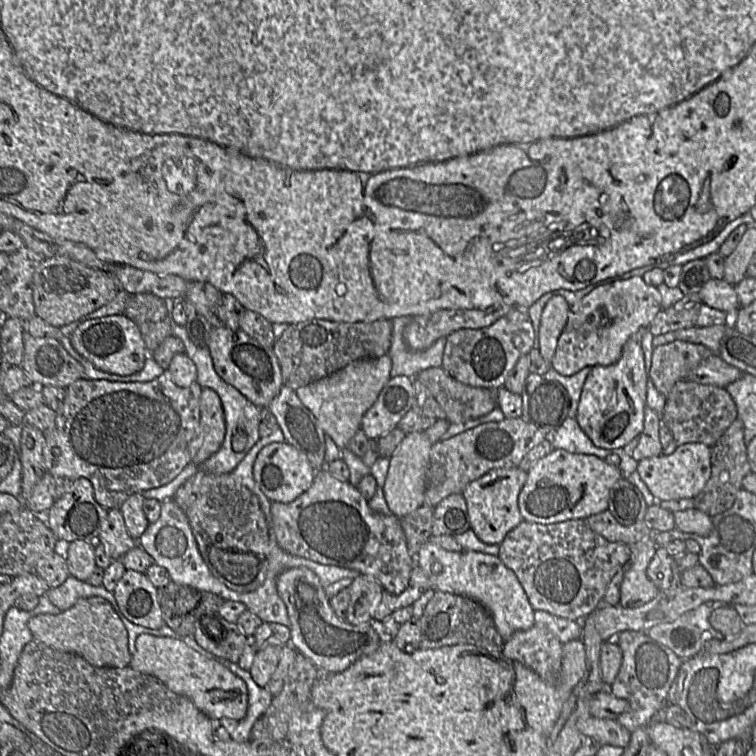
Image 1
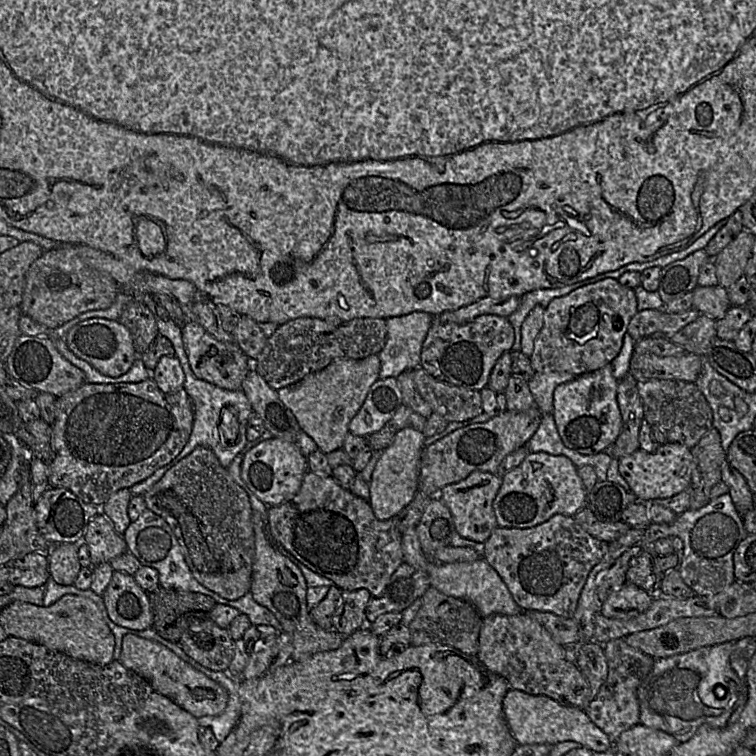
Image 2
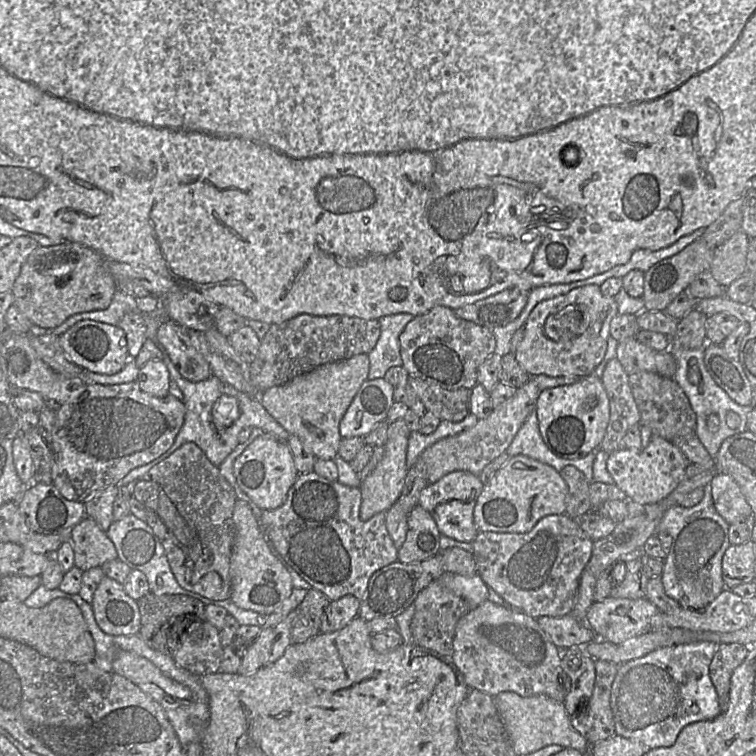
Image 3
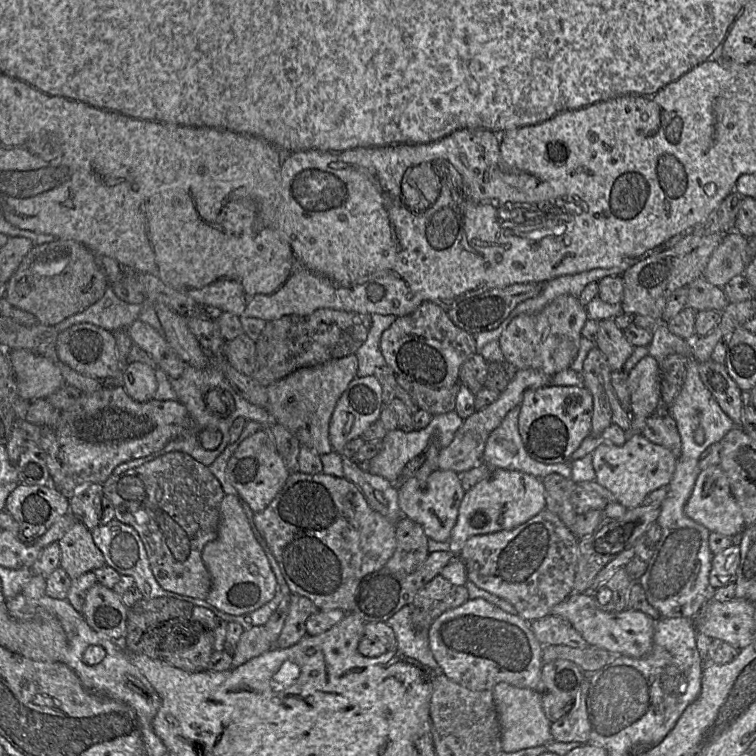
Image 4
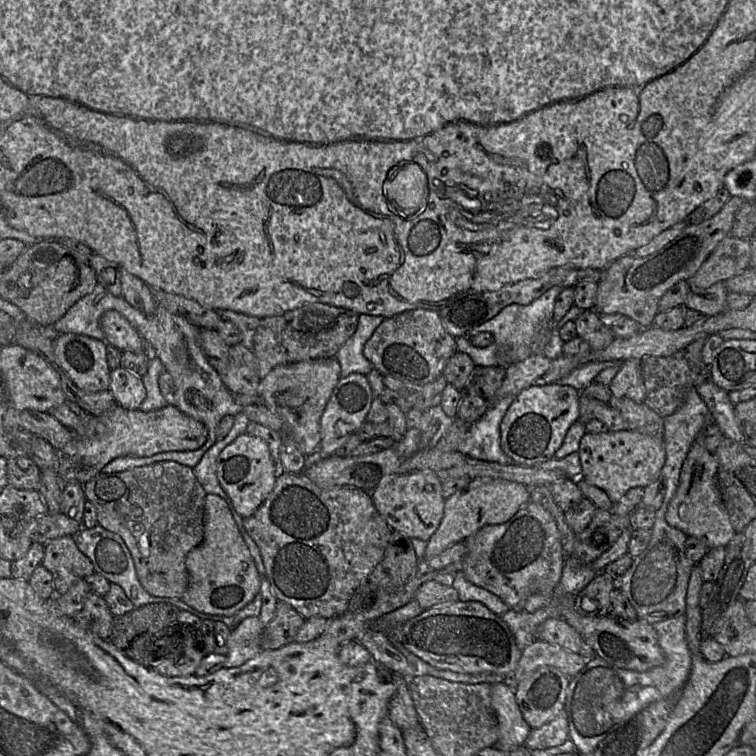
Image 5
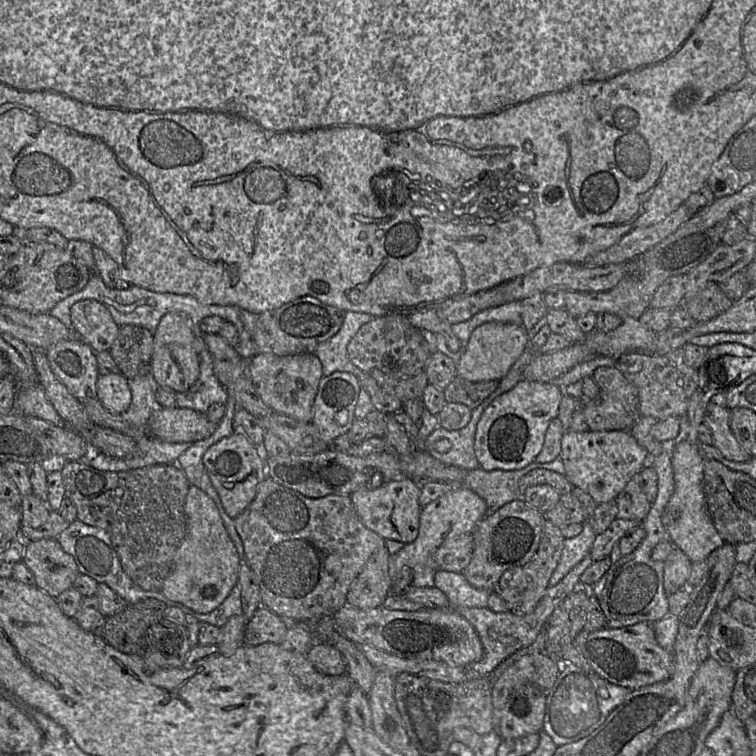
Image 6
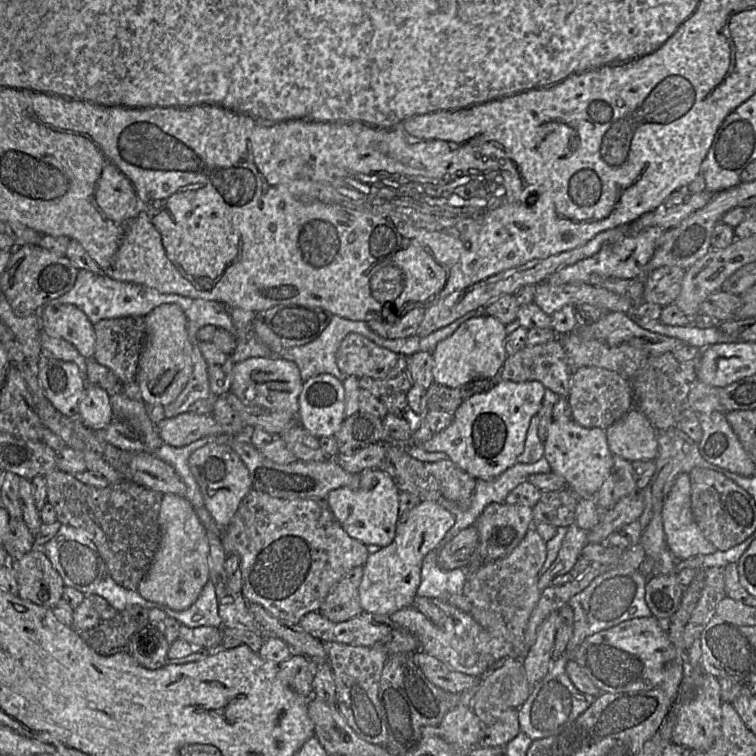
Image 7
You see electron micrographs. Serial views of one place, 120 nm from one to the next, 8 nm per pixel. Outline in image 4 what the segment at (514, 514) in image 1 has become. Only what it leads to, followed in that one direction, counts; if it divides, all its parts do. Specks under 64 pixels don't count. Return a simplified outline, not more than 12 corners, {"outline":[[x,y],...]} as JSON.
{"outline":[[437,469],[396,484],[403,518],[449,541],[466,493]]}

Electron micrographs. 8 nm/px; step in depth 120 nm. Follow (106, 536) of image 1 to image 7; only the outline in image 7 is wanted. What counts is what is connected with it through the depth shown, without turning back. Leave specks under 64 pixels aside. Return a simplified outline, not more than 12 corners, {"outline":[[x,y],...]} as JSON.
{"outline":[[41,547],[9,563],[21,599],[51,608],[63,580]]}

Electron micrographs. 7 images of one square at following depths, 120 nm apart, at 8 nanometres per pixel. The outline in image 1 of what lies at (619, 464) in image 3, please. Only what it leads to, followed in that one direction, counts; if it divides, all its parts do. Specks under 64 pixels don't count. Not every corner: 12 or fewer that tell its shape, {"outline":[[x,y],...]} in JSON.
{"outline":[[679,445],[638,461],[657,501],[694,499],[711,476],[711,447]]}

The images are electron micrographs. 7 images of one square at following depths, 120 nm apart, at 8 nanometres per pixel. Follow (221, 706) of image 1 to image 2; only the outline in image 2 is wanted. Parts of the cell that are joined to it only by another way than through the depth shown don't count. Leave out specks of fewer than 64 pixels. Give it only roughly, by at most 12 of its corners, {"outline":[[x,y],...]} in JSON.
{"outline":[[125,635],[117,660],[196,718],[229,694],[161,643]]}

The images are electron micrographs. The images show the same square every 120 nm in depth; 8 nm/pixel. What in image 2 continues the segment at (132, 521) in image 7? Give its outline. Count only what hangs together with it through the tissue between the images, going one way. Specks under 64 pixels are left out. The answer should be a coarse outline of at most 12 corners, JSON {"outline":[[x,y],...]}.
{"outline":[[196,447],[145,492],[199,583],[249,593],[252,506]]}

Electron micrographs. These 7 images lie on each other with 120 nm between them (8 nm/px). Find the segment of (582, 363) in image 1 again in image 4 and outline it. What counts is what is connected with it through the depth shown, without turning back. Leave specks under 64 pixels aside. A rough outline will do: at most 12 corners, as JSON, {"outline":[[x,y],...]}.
{"outline":[[577,296],[521,314],[498,344],[517,369],[570,369],[588,321]]}

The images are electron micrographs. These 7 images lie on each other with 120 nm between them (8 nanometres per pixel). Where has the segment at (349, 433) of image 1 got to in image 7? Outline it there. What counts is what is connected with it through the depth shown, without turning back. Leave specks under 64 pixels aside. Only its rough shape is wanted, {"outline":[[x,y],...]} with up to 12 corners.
{"outline":[[273,354],[235,363],[230,392],[296,416],[303,380]]}

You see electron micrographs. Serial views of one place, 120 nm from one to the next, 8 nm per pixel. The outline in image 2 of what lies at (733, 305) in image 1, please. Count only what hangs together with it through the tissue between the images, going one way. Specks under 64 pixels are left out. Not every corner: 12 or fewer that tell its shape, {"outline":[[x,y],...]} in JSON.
{"outline":[[719,284],[697,286],[692,308],[714,320],[732,307]]}

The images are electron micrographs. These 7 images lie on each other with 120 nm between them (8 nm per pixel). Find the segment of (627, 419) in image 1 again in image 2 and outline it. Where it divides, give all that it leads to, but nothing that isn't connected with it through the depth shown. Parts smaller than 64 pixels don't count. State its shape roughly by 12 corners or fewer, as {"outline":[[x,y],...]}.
{"outline":[[608,363],[553,393],[563,444],[610,450],[622,428]]}

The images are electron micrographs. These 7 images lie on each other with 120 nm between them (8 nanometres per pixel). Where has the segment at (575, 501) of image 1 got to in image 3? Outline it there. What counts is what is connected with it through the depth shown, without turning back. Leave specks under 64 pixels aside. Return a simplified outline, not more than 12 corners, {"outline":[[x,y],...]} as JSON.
{"outline":[[510,457],[479,495],[479,532],[565,514],[559,471]]}

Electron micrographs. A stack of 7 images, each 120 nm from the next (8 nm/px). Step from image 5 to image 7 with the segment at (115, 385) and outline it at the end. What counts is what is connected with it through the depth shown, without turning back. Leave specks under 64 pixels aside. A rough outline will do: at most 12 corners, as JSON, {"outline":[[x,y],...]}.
{"outline":[[88,384],[78,416],[92,431],[114,419],[110,394]]}

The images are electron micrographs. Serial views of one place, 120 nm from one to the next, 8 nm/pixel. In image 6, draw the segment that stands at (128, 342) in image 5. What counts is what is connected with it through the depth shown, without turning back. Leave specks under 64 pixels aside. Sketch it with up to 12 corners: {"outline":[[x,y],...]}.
{"outline":[[95,300],[76,302],[72,330],[96,352],[119,333],[110,311]]}

